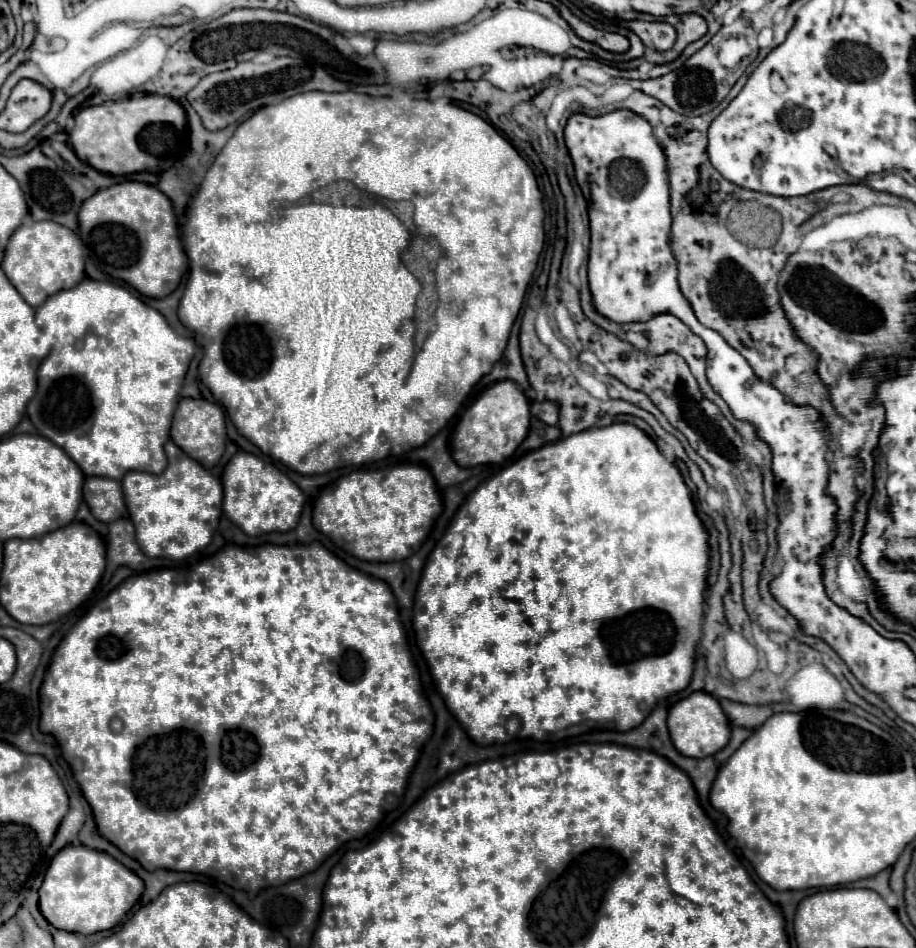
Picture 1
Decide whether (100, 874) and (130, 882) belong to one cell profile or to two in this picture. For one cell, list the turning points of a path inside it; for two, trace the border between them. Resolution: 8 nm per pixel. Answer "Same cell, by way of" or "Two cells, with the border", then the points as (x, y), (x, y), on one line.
Same cell, by way of (121, 870)

